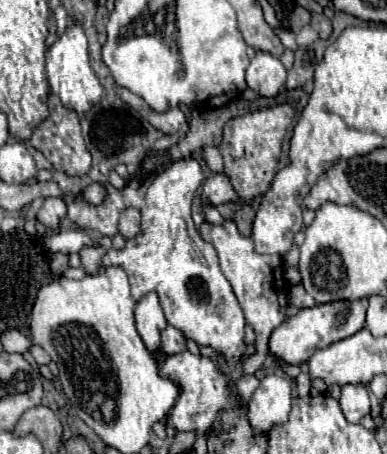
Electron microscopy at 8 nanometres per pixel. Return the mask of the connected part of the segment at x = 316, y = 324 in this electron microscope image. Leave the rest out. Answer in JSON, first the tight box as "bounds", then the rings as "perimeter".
{"bounds":[268,300,368,366],"perimeter":[[[356,300],[356,302],[330,302],[330,304],[320,304],[314,308],[302,308],[298,314],[286,318],[274,332],[272,338],[268,340],[270,356],[274,356],[280,362],[300,366],[302,362],[308,362],[314,350],[328,348],[330,344],[344,340],[358,330],[364,328],[366,322],[366,308],[368,300]]]}

